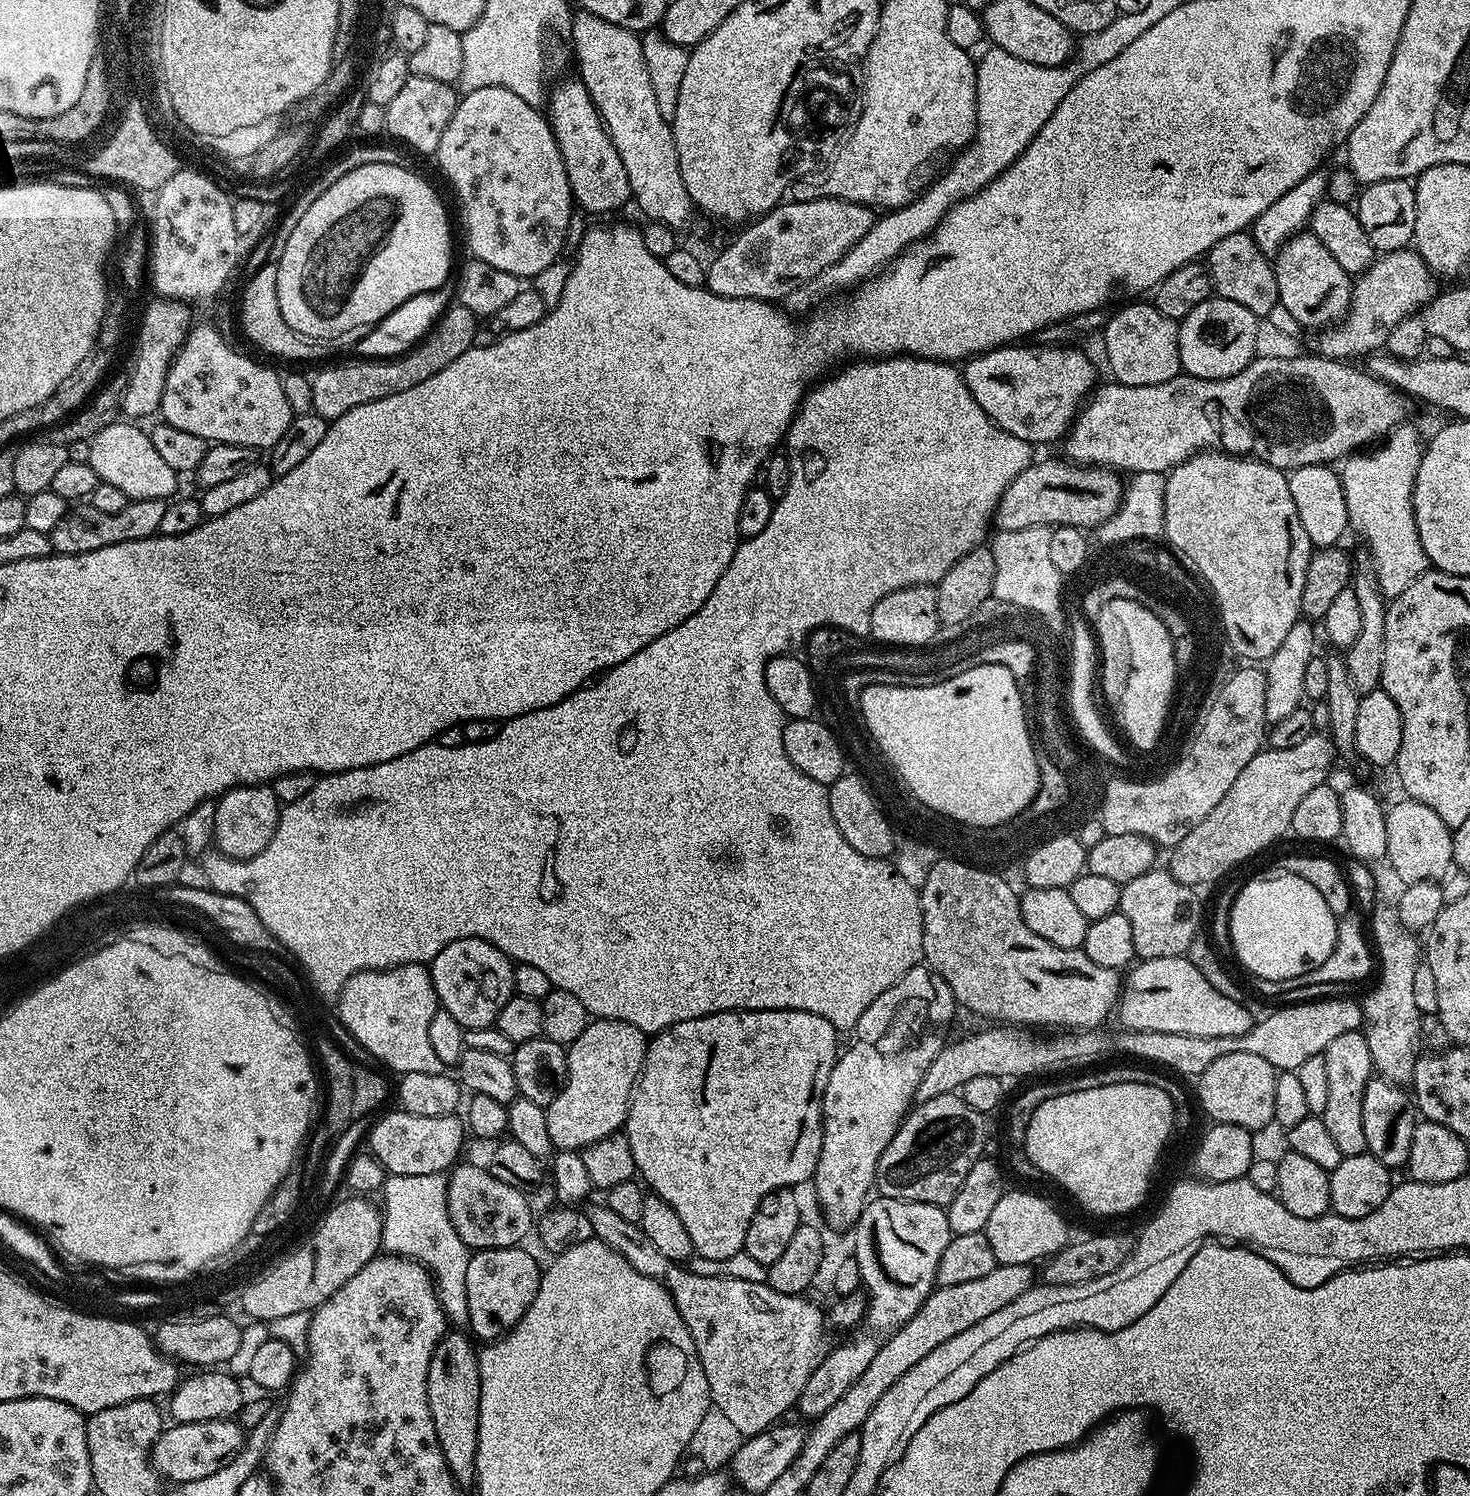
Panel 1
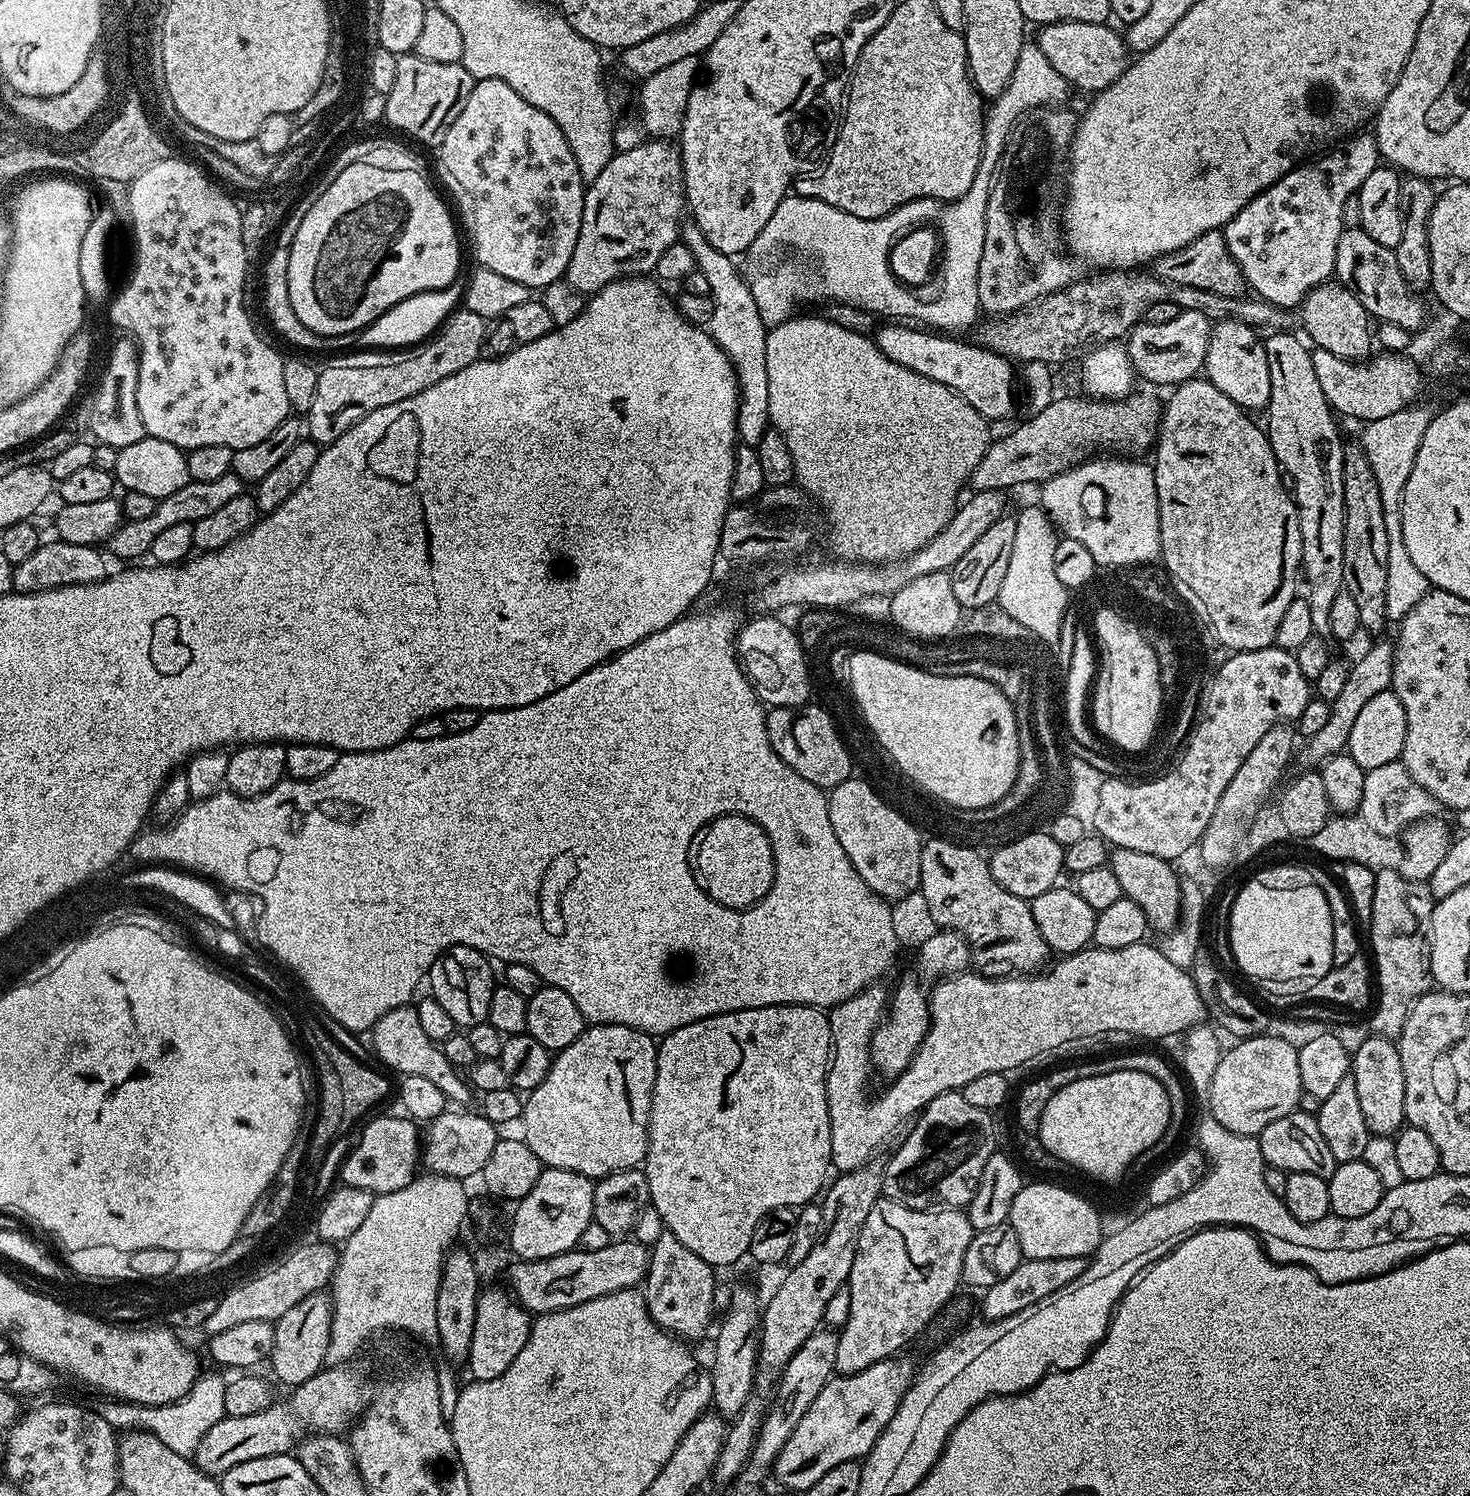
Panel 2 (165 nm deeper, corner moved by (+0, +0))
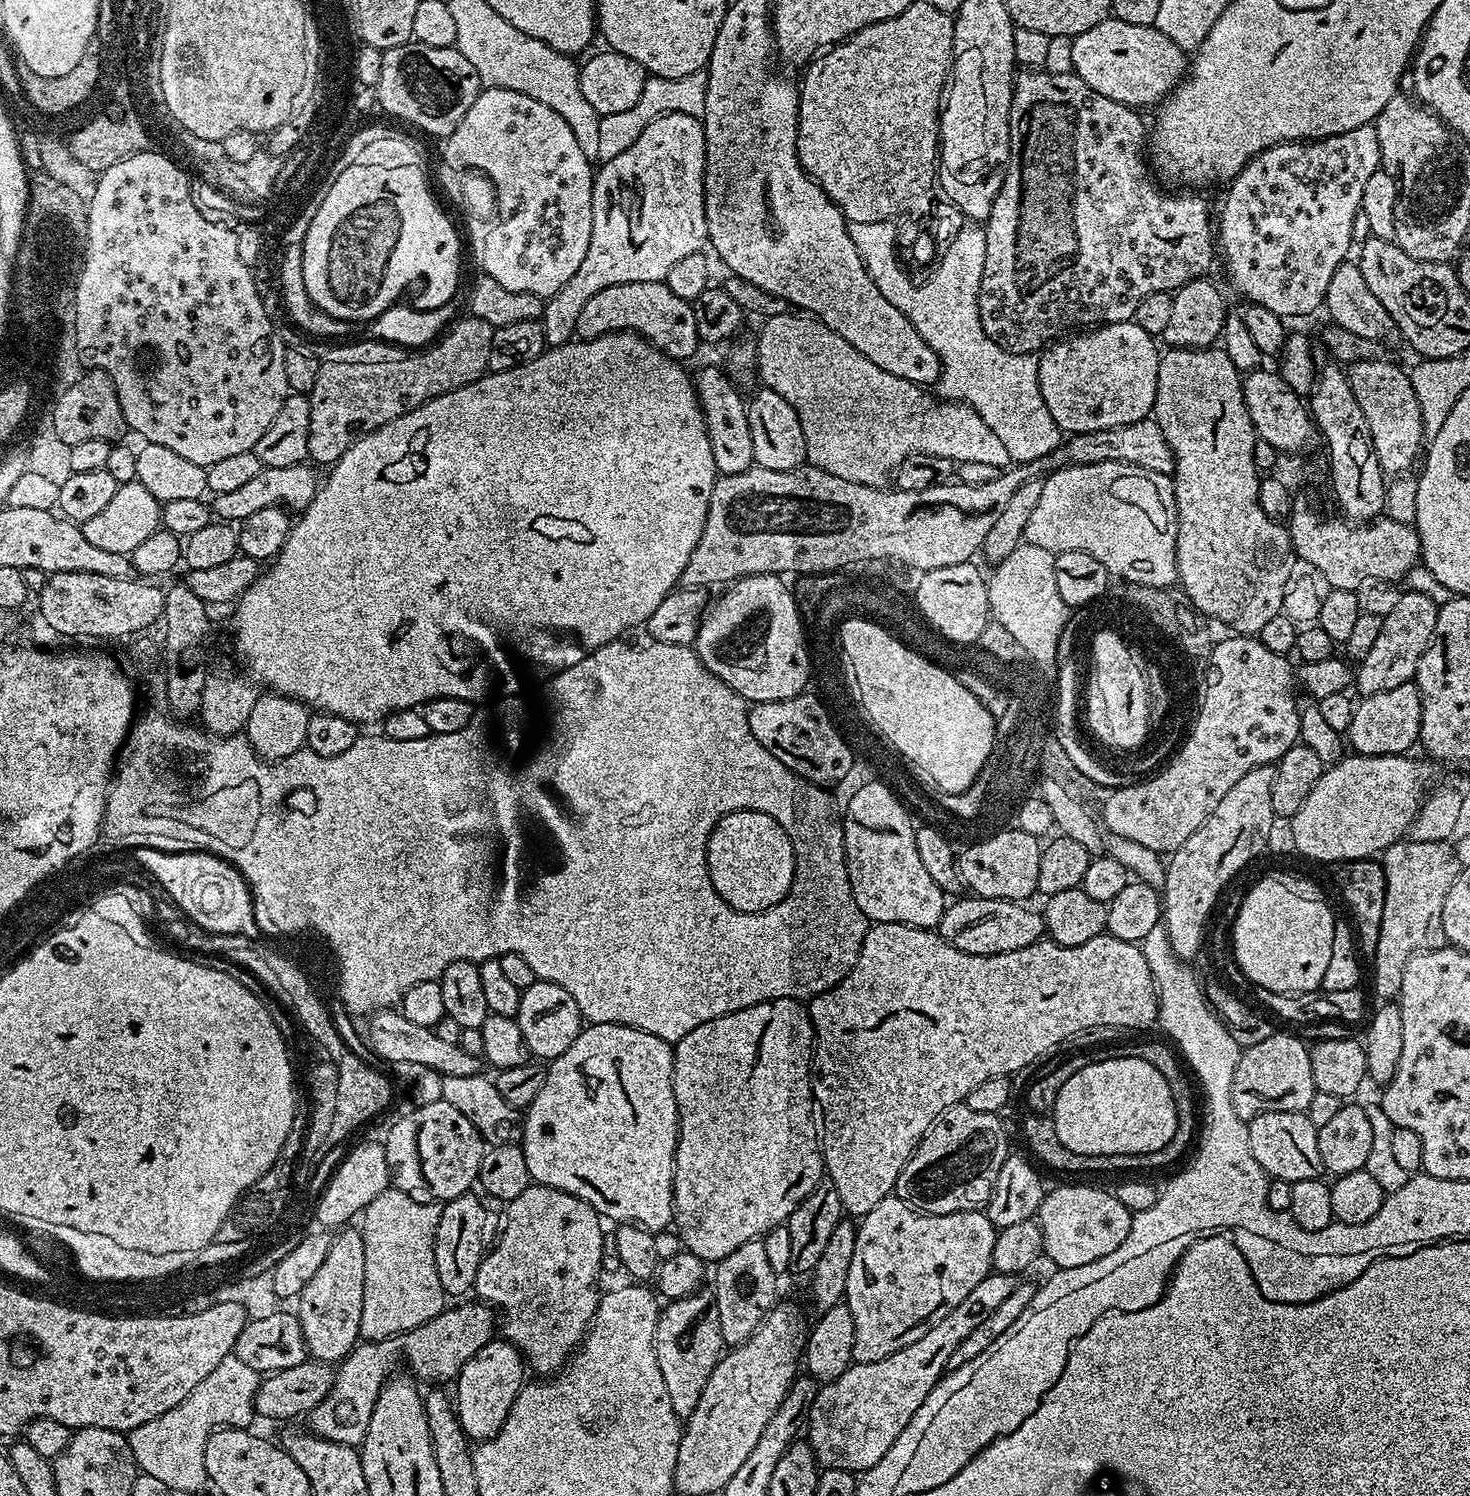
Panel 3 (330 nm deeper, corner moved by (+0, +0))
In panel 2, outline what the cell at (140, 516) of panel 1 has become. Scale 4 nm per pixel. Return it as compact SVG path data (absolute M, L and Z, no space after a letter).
M233 471L228 472L222 478L214 478L214 482L189 480L186 486L182 486L182 490L174 490L174 494L157 500L154 514L150 514L150 518L125 519L120 528L114 530L114 534L106 542L107 555L109 557L117 556L120 560L132 560L128 562L139 561L136 560L139 556L142 558L148 556L150 545L161 530L166 530L169 526L178 526L178 522L194 525L209 514L215 514L222 506L226 506L226 502L231 502L234 498L245 495L245 492L244 481L239 480Z

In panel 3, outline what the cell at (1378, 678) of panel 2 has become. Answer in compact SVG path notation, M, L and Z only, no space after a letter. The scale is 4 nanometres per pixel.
M1407 590L1401 591L1394 608L1383 617L1381 630L1378 633L1378 638L1374 641L1374 646L1370 647L1370 652L1366 654L1364 660L1359 661L1358 667L1355 669L1355 691L1360 691L1359 695L1366 697L1370 694L1378 694L1382 690L1394 690L1394 686L1413 683L1416 679L1418 662L1422 662L1422 654L1426 654L1426 646L1430 646L1432 641L1434 626L1438 622L1439 613L1439 607L1430 598L1426 598L1426 594Z

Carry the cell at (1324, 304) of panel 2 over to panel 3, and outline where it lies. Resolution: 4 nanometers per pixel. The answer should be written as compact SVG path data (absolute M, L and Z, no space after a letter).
M1358 360L1347 369L1348 381L1358 406L1362 406L1362 414L1366 414L1374 454L1378 454L1382 470L1385 474L1408 474L1417 467L1426 444L1422 410L1418 410L1418 394L1414 394L1411 375L1390 360Z

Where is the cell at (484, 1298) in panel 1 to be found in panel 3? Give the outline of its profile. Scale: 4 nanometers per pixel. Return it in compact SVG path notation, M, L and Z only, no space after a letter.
M494 1338L466 1366L462 1366L459 1376L454 1381L454 1403L456 1417L460 1420L462 1430L469 1441L479 1442L489 1440L502 1430L508 1417L510 1406L514 1406L514 1398L518 1398L521 1388L526 1383L526 1360L519 1348L515 1348L510 1341Z

